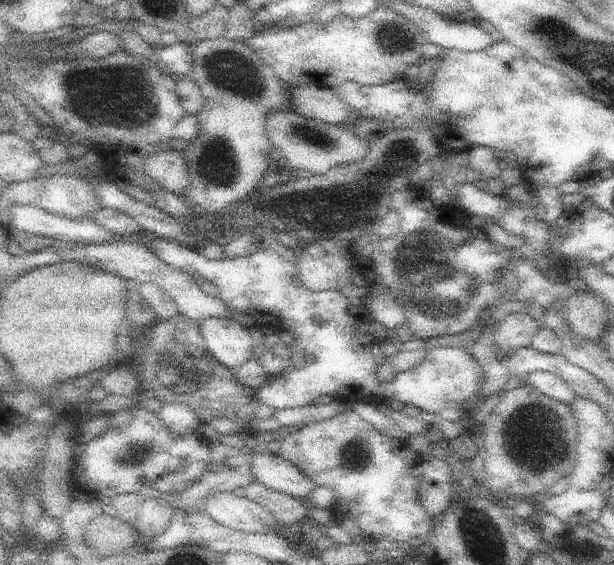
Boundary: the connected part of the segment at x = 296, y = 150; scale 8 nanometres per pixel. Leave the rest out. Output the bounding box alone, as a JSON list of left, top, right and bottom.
[266,110,371,174]

